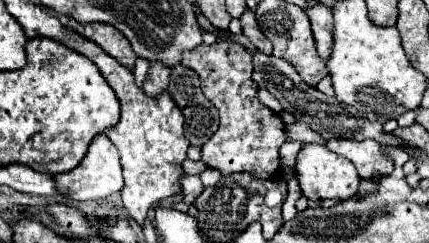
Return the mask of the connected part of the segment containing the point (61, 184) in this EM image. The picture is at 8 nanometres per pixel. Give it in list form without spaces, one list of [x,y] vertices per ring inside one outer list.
[[[98,135],[86,157],[82,159],[82,163],[72,169],[72,171],[66,171],[66,173],[58,173],[58,175],[52,175],[54,183],[56,183],[56,189],[60,195],[64,197],[70,197],[70,199],[76,199],[76,201],[86,201],[86,199],[104,199],[116,191],[122,189],[124,181],[122,181],[122,165],[118,163],[118,149],[112,145],[112,141],[106,137],[106,135]]]

